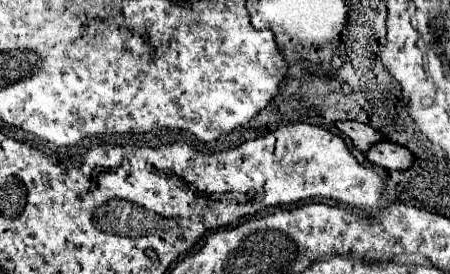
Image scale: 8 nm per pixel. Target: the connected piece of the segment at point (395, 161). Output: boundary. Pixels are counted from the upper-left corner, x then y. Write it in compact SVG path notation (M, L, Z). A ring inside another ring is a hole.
M378 142L378 146L372 146L366 152L366 158L386 170L408 170L414 164L414 154L408 148L392 142Z

